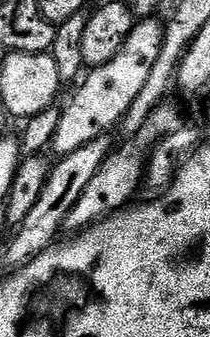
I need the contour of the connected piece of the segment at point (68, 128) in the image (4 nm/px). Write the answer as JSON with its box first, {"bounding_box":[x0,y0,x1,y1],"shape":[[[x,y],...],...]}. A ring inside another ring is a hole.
{"bounding_box":[52,17,165,155],"shape":[[[157,17],[135,21],[132,32],[128,32],[128,38],[124,40],[124,44],[120,44],[116,56],[112,56],[108,64],[93,67],[89,71],[90,75],[87,73],[77,83],[78,91],[71,96],[70,103],[61,107],[60,124],[56,124],[56,134],[52,143],[55,155],[76,152],[76,148],[84,148],[84,144],[109,135],[109,130],[114,130],[119,125],[135,103],[136,96],[143,91],[144,84],[147,83],[148,76],[160,57],[161,45],[165,40],[165,25],[158,21]]]}

